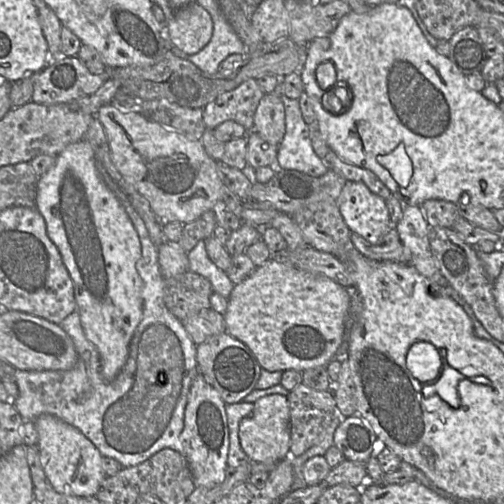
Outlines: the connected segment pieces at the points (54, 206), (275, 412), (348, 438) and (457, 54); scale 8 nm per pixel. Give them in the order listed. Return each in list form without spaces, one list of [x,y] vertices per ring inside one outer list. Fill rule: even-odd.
[[[87,140],[69,144],[56,156],[49,170],[38,178],[36,209],[44,218],[47,234],[57,246],[72,279],[76,311],[85,337],[99,353],[100,372],[104,379],[112,381],[128,358],[131,339],[142,318],[141,243],[124,207],[103,181],[94,150]]]
[[[270,394],[253,402],[252,412],[239,424],[239,439],[242,450],[251,462],[278,463],[290,457],[290,414],[287,396]]]
[[[358,415],[345,417],[334,432],[334,445],[353,462],[366,463],[376,439],[369,423]]]
[[[466,26],[449,40],[450,60],[464,74],[481,73],[488,57],[476,28]]]

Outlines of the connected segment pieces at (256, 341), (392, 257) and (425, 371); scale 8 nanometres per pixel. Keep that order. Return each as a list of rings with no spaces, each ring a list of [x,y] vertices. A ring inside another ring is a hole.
[[[270,258],[241,283],[234,285],[228,297],[224,321],[226,332],[246,344],[263,369],[270,372],[326,366],[337,355],[345,340],[350,295],[346,288],[330,278],[295,268]]]
[[[391,226],[383,237],[375,244],[362,236],[351,233],[351,241],[355,248],[365,257],[375,261],[392,261],[409,264],[410,252],[404,247],[395,226]]]
[[[419,341],[411,345],[406,355],[408,370],[423,384],[432,382],[438,377],[441,364],[438,349],[426,341]]]

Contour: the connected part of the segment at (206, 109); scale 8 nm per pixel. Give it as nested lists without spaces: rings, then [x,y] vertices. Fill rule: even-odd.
[[[248,79],[238,87],[218,95],[203,107],[203,122],[215,129],[225,121],[241,124],[247,132],[254,131],[254,114],[264,92],[256,79]]]

